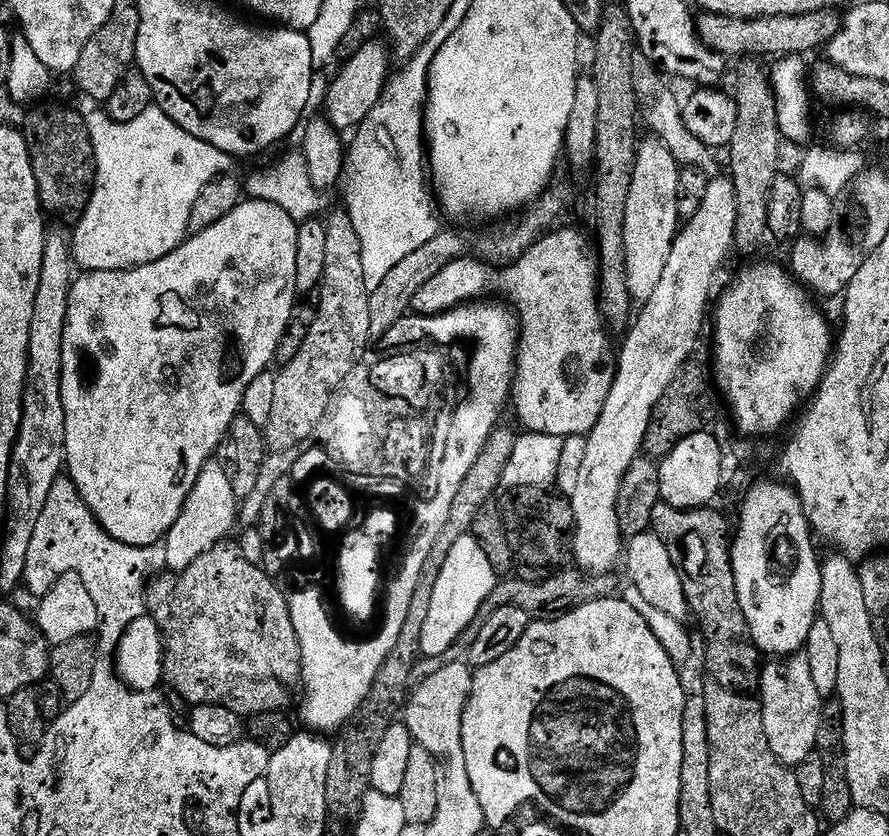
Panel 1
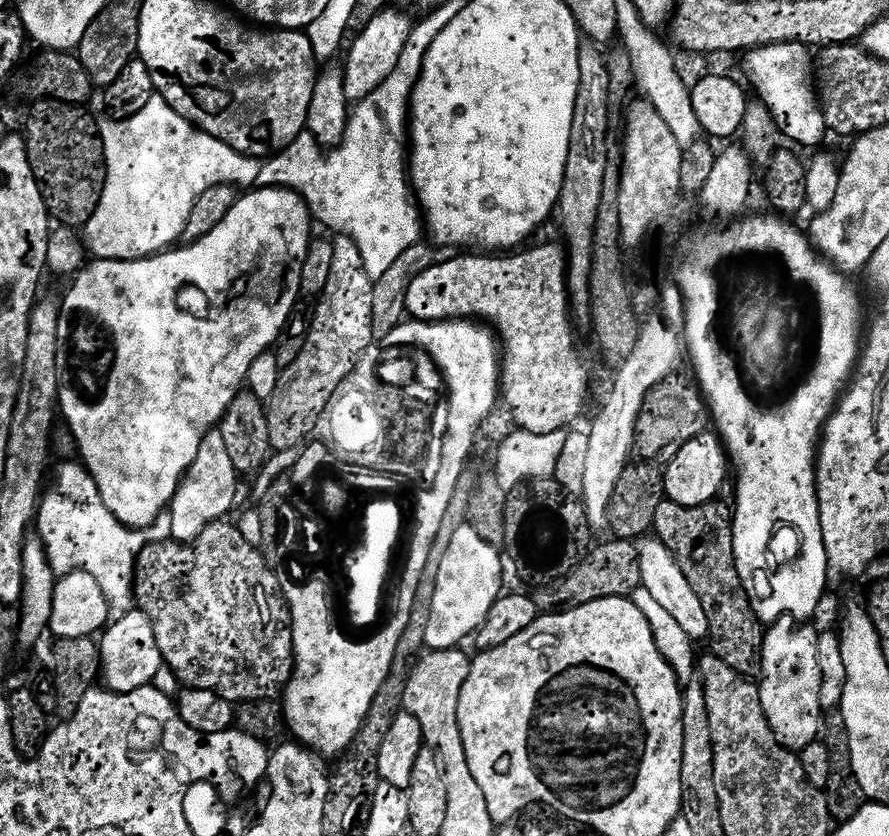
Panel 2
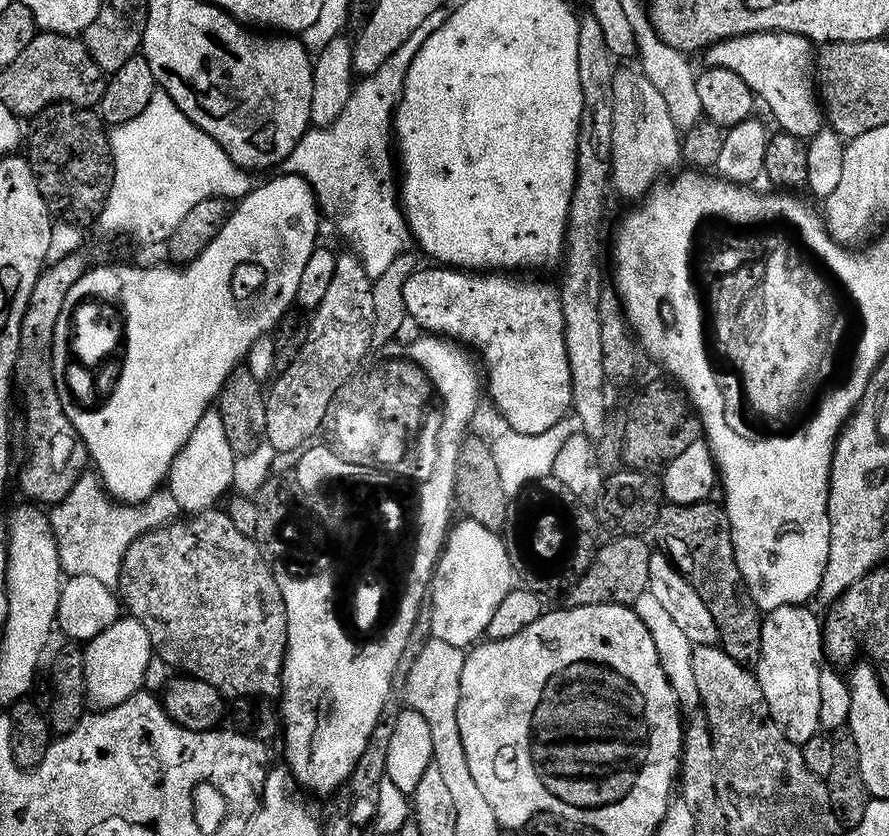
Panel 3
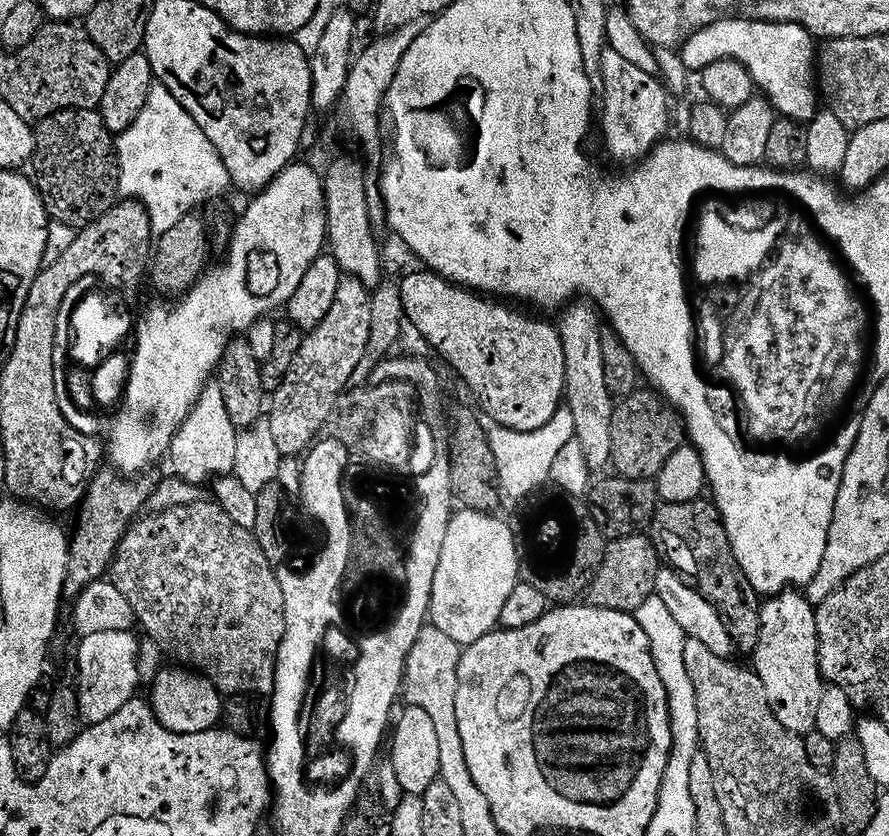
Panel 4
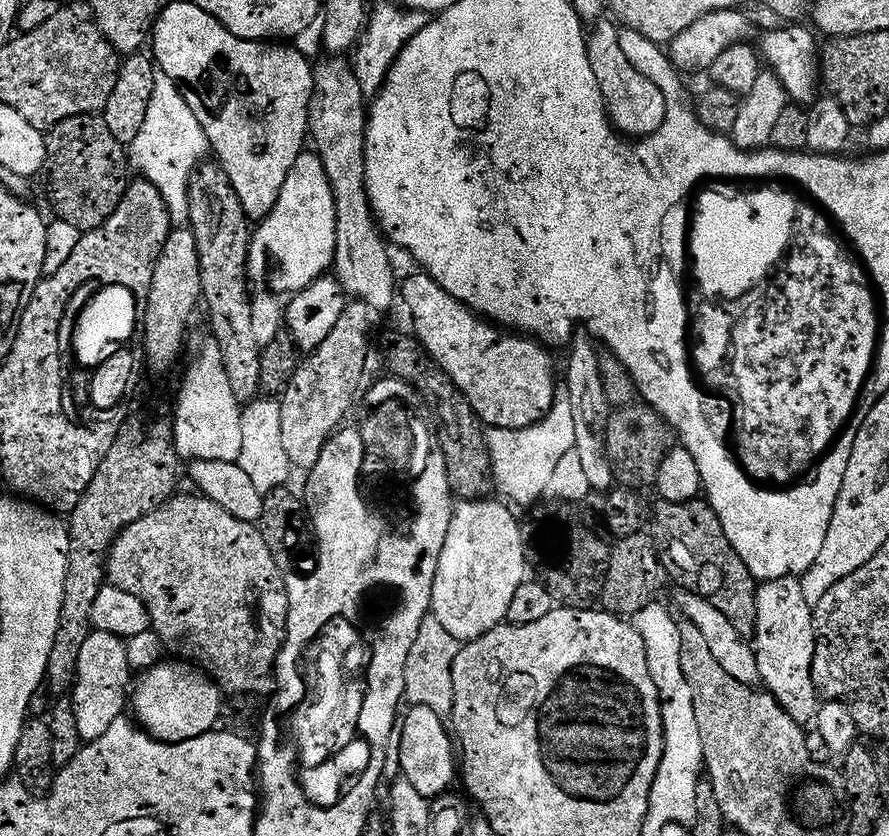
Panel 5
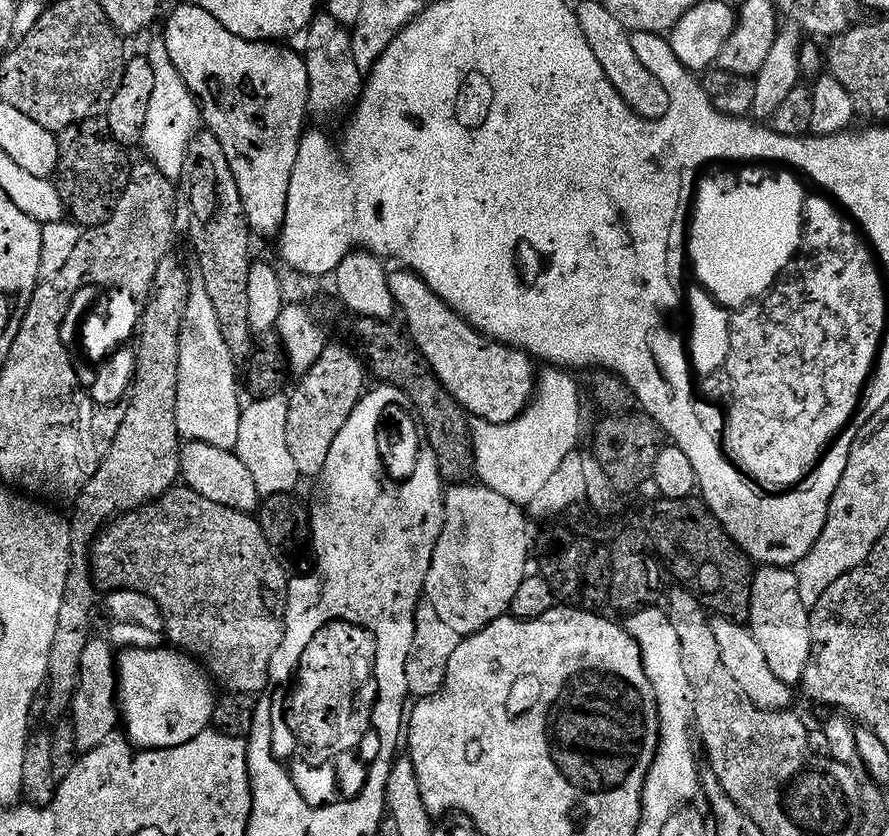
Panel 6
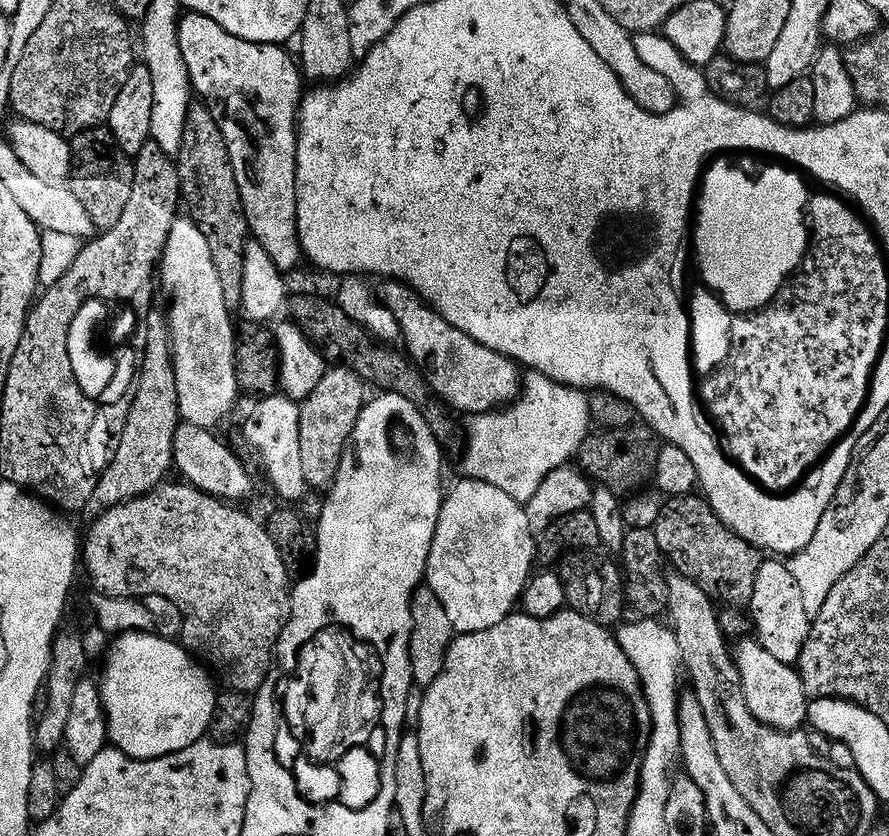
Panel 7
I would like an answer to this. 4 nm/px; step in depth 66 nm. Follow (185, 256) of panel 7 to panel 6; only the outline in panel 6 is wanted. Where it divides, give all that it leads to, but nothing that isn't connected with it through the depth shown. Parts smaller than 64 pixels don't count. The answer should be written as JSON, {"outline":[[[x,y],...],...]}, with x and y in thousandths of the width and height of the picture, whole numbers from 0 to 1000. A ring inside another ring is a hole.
{"outline":[[[217,339],[211,347],[209,380],[205,380],[200,428],[200,514],[208,528],[264,537],[272,492],[265,440],[268,432],[259,423],[259,414],[254,414],[236,352],[228,339]]]}

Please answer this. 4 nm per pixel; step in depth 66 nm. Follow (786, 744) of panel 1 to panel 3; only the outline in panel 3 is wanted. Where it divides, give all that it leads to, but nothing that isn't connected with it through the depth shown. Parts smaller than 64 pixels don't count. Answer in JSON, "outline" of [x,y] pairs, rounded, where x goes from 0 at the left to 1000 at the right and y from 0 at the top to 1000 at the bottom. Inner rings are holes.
{"outline":[[[890,722],[889,725],[880,725],[875,730],[865,732],[858,738],[859,748],[857,749],[857,782],[855,783],[853,797],[848,801],[850,815],[853,815],[857,821],[857,830],[864,841],[864,853],[868,855],[868,861],[880,872],[880,874],[882,874],[882,882],[884,882],[890,890],[899,890],[901,892],[907,888],[911,888],[911,883],[916,883],[924,874],[922,855],[925,854],[925,811],[922,810],[922,800],[928,798],[929,794],[925,742],[924,738],[918,738],[911,728],[912,726],[909,725]]]}

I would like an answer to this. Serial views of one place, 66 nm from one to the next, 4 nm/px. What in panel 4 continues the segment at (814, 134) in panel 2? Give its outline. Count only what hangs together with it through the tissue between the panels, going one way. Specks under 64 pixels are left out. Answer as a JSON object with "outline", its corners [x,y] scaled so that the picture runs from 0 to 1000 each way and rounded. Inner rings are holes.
{"outline":[[[809,24],[778,42],[765,59],[765,66],[774,84],[781,89],[791,87],[803,74],[812,72],[826,72],[835,77],[849,97],[852,106],[863,112],[870,129],[883,142],[908,148],[922,133],[918,48],[897,29],[863,28],[861,24]]]}

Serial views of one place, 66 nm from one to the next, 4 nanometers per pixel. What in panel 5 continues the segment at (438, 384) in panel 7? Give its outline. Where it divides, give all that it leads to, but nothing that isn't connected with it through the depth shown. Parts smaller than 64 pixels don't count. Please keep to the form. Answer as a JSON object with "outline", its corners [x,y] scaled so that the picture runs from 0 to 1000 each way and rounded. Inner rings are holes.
{"outline":[[[468,323],[465,330],[459,330],[456,335],[453,331],[452,364],[453,359],[463,377],[462,396],[468,406],[486,427],[486,432],[508,453],[511,462],[520,467],[520,471],[538,495],[541,507],[549,512],[587,514],[614,500],[625,480],[628,440],[621,437],[621,426],[616,422],[620,420],[606,407],[568,395],[550,385],[520,361],[515,361],[515,356],[502,352],[494,337],[476,323]]]}

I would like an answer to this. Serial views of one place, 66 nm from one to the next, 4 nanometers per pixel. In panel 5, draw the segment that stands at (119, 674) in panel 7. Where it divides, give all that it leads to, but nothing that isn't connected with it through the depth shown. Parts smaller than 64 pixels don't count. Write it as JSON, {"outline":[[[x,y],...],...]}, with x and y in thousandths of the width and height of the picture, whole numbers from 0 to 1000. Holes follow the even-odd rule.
{"outline":[[[181,792],[175,794],[168,804],[161,805],[152,815],[151,827],[146,833],[146,842],[153,853],[152,860],[163,876],[188,890],[199,890],[214,883],[223,883],[227,878],[240,874],[249,865],[247,843],[250,841],[250,828],[242,813],[233,804],[210,793],[197,792],[189,794]]]}

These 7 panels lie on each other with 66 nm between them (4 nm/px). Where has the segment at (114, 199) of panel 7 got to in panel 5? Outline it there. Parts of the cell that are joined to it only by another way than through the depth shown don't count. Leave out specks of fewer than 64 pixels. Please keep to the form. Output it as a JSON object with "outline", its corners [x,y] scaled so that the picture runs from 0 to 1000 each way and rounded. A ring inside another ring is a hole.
{"outline":[[[112,136],[74,141],[65,146],[65,151],[54,154],[52,166],[54,239],[58,243],[64,261],[70,267],[87,273],[87,279],[90,280],[115,273],[128,256],[128,251],[133,251],[146,219],[146,187],[141,173],[135,172],[128,160],[124,160],[124,151],[119,151],[116,138]]]}

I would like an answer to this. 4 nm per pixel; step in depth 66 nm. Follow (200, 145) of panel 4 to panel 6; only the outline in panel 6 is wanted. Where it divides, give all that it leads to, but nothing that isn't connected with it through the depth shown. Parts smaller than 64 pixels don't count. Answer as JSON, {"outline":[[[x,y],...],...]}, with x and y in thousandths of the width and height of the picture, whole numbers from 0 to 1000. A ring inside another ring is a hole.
{"outline":[[[175,50],[171,59],[164,62],[169,79],[173,84],[173,112],[169,114],[169,132],[164,136],[164,156],[160,169],[160,177],[166,181],[165,190],[178,199],[187,213],[195,218],[201,217],[205,203],[209,199],[211,176],[220,164],[227,148],[225,127],[217,117],[215,108],[209,103],[205,89],[191,74],[191,65],[182,50]]]}

